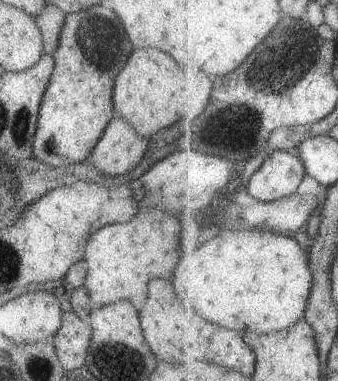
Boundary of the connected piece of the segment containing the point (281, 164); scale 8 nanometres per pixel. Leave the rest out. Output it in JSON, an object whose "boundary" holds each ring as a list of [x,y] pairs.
{"boundary":[[[274,151],[250,177],[246,191],[262,202],[297,194],[306,165],[297,152]]]}

